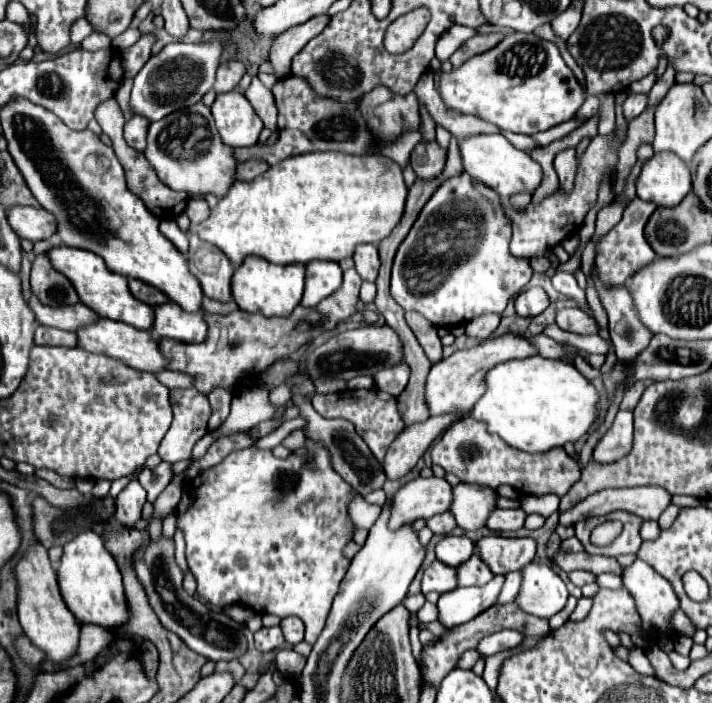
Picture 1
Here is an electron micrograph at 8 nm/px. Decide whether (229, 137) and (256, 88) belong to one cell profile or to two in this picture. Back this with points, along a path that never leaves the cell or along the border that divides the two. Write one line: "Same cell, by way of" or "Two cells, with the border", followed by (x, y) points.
Two cells, with the border (244, 93), (253, 109), (255, 109), (255, 113), (263, 121), (264, 127)

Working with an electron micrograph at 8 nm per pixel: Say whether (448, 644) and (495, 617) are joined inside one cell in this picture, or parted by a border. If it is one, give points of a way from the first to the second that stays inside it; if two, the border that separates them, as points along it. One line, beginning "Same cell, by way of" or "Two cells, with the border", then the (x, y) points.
Same cell, by way of (470, 632)

